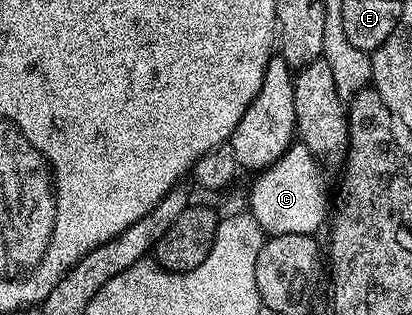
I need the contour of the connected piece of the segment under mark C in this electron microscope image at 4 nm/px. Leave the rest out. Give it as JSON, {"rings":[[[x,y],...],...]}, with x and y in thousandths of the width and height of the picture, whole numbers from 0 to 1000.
{"rings":[[[731,454],[706,457],[701,473],[689,479],[689,492],[667,517],[655,527],[650,537],[633,540],[633,549],[624,559],[629,562],[617,590],[607,600],[607,651],[602,651],[602,670],[614,679],[617,692],[631,708],[636,727],[655,746],[762,746],[774,733],[772,724],[789,717],[796,702],[796,676],[791,689],[791,562],[782,552],[784,527],[777,521],[769,498],[762,495],[762,486],[748,470],[745,460]]]}

